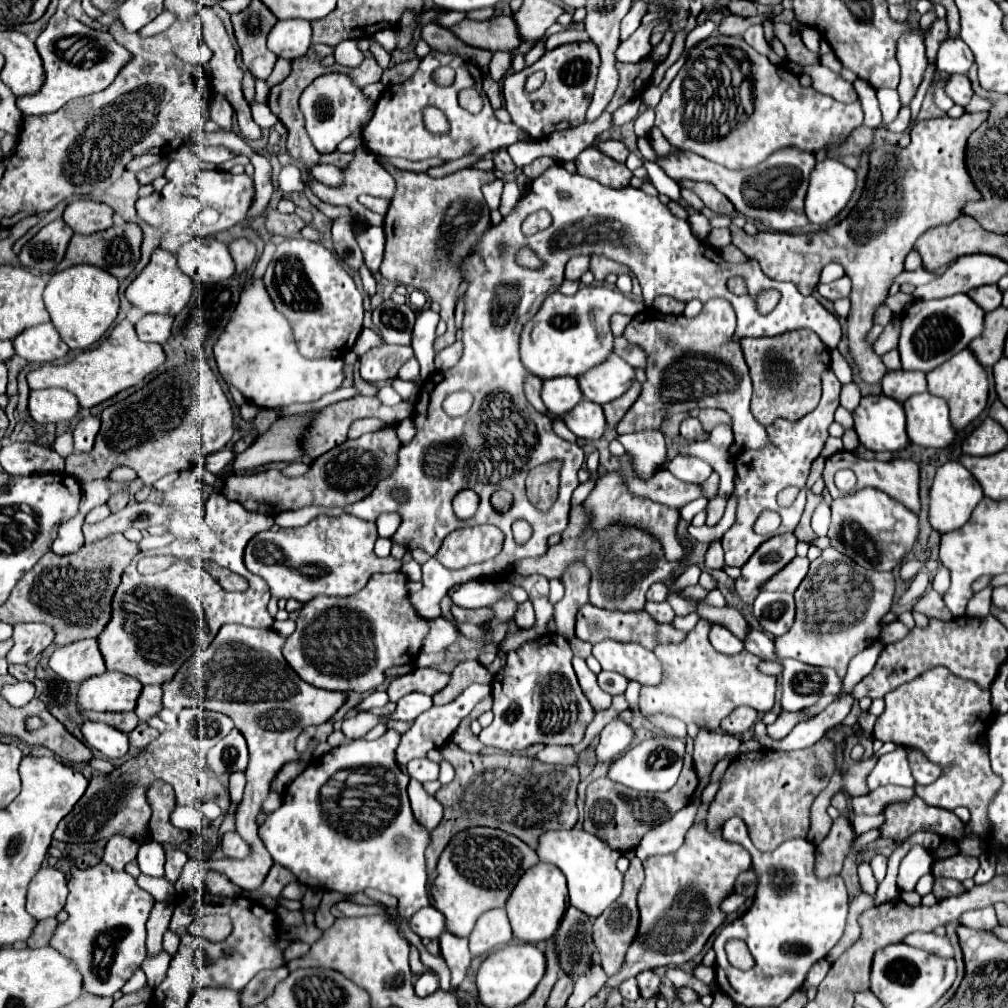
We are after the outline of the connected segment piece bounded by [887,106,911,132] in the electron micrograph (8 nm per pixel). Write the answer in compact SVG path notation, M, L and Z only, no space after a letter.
M903 106L899 110L899 116L891 124L887 124L887 130L889 132L905 132L907 130L907 124L909 124L909 118L911 118L911 112L907 110L907 106Z

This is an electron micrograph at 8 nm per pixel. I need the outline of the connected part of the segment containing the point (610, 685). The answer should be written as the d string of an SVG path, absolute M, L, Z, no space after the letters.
M601 670L597 674L597 682L599 682L599 686L603 692L612 696L623 694L627 688L627 678L621 676L621 674L615 674L615 672Z

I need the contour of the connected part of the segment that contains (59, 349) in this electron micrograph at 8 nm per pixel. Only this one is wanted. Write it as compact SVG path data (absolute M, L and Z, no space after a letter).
M51 322L31 326L23 332L19 332L13 340L15 354L25 358L27 362L53 362L67 354L67 344L59 338L55 326Z

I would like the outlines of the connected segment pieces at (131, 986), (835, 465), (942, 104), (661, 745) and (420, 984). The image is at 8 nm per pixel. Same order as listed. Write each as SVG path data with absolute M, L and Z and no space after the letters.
M139 968L135 974L133 974L133 978L125 984L125 988L121 990L123 994L131 994L131 992L137 992L139 988L143 988L145 986L145 974L143 974L143 970Z
M841 450L837 454L833 454L831 458L827 458L825 462L825 470L823 470L823 480L825 480L825 488L829 490L829 494L833 498L839 496L839 490L833 484L833 476L837 470L841 468L851 468L857 476L857 488L877 488L885 494L889 494L891 498L903 502L903 506L907 506L911 512L919 512L919 466L913 460L903 460L903 458L893 458L889 462L879 462L879 460L861 460L857 458L853 452Z
M939 72L939 78L937 78L937 86L935 86L935 104L939 106L939 108L943 108L945 112L953 106L953 100L943 92L943 84L945 84L945 78L947 78L947 74L943 74L943 72Z
M665 736L649 738L637 744L635 748L627 750L615 762L611 762L607 778L639 792L667 792L669 788L675 786L679 778L683 766L683 754L685 754L685 744L679 738L665 738Z
M423 974L423 976L415 982L415 994L421 996L421 998L433 994L437 988L439 988L439 978L433 976L433 974Z

